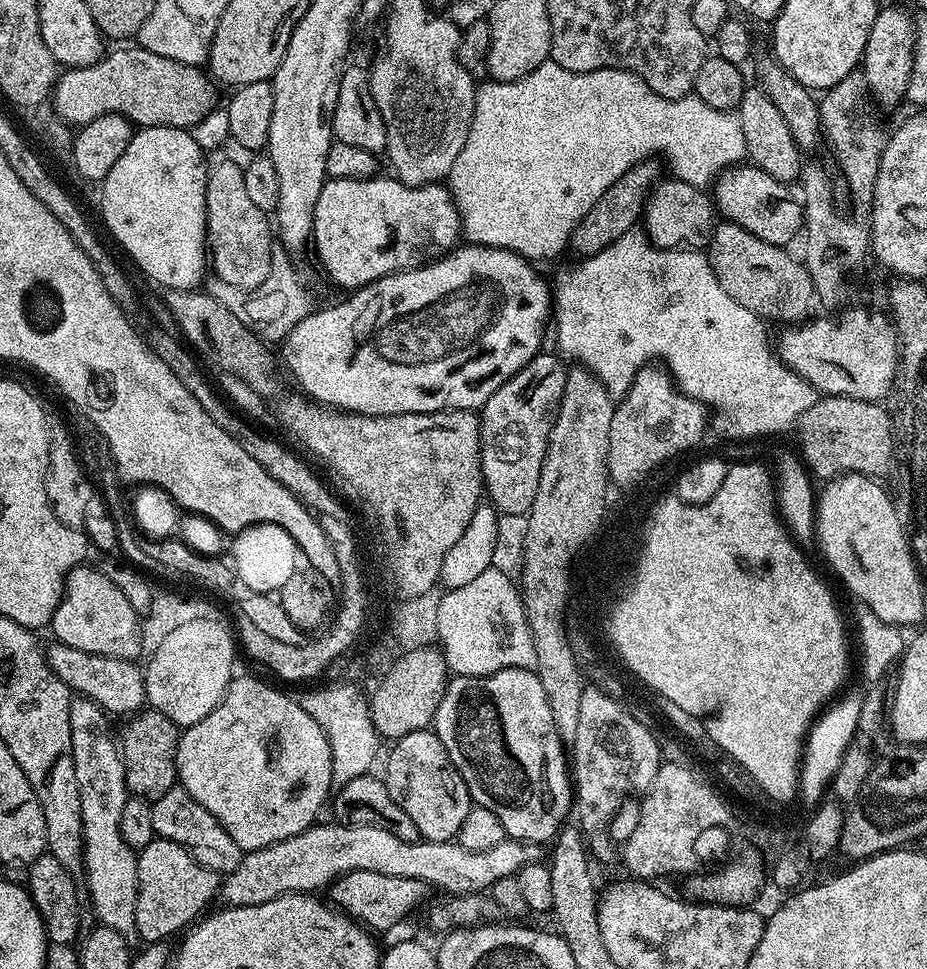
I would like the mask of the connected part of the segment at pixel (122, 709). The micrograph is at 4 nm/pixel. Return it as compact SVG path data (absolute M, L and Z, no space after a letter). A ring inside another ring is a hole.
M59 642L47 645L46 659L50 670L54 670L58 678L62 678L64 685L73 694L94 701L113 717L128 718L145 707L144 673L139 663L102 654L90 654L86 650L74 650L74 646L66 646Z

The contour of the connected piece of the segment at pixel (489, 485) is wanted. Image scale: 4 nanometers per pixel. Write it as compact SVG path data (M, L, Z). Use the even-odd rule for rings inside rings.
M536 355L526 362L518 374L498 386L494 394L479 409L480 472L484 475L483 491L491 507L501 517L523 517L532 509L534 494L542 478L542 466L548 449L550 430L556 421L562 390L566 390L569 369L559 355Z

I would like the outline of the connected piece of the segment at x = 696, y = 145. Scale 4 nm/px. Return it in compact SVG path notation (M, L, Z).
M549 58L517 80L485 81L477 87L470 134L466 134L466 146L454 158L446 187L460 212L463 235L471 243L505 248L529 262L567 249L573 230L594 202L643 160L663 158L675 179L707 189L720 173L739 165L748 154L742 122L735 111L714 110L694 94L677 100L662 98L642 77L625 68L571 72Z

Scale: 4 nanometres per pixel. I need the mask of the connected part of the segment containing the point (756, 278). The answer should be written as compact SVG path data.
M720 222L713 227L710 237L712 269L722 282L722 290L746 306L765 322L777 320L780 326L795 326L809 315L808 307L814 304L812 279L799 259L788 253L787 247L762 242L750 230L731 222Z

